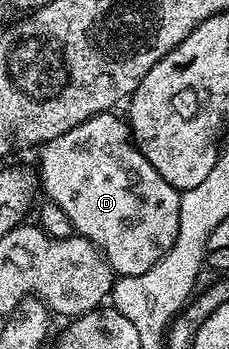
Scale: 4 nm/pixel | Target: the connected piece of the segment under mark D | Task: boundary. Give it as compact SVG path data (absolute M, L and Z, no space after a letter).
M112 111L96 114L43 144L38 179L47 200L64 211L77 234L91 240L103 252L117 276L138 276L140 271L124 273L124 251L128 251L128 243L136 239L136 235L132 235L132 231L136 231L136 223L132 223L132 219L136 219L136 171L140 171L140 167L148 167L150 161L132 142L131 128L127 122L115 115Z

